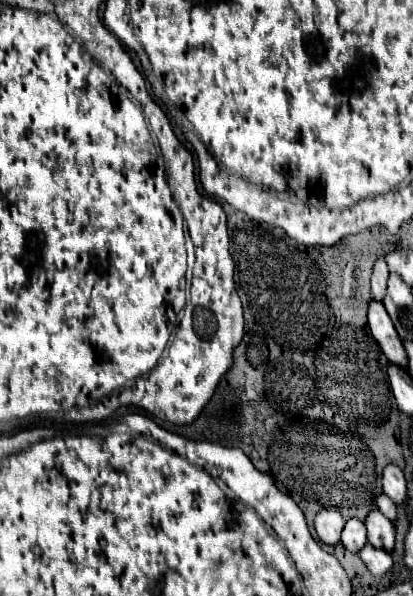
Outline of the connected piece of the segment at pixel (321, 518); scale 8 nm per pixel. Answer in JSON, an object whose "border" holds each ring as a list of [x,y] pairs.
{"border":[[[323,508],[315,516],[315,532],[319,540],[327,546],[337,546],[339,544],[339,534],[343,532],[345,520],[339,510],[335,508]]]}

